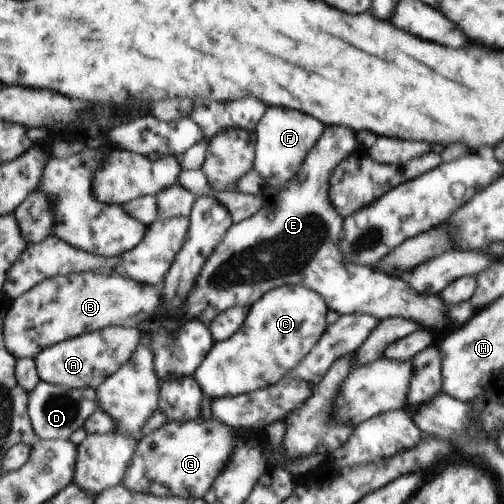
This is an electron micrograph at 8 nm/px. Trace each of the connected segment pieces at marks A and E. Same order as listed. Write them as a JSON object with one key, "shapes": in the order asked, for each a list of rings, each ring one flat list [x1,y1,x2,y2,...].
{"shapes":[[[112,325,59,342,36,355,35,363,42,381,71,389,98,388,123,364,130,362,142,338,136,327]],[[328,126,322,138,310,149,302,161,298,172,281,189,266,193,263,208,250,219,234,223,226,236,212,252,195,287,188,293,183,306,182,323,198,319,206,325,212,323,228,308,250,308,262,294,268,290,296,284,310,288,326,301,330,311,341,315,365,314,379,321,390,317,400,317,412,321,423,329,441,330,444,334,451,328,447,317,447,306,438,295,427,295,413,289,405,280,388,278,386,274,376,272,374,267,344,264,338,243,341,237,344,218,336,212,329,199,329,182,332,171,349,154,354,152,356,138,354,132,342,126]]]}

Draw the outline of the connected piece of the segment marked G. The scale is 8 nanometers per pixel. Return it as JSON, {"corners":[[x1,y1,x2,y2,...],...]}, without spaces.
{"corners":[[198,418,187,421,168,420,152,432,142,436,137,442,136,450,130,459,126,472,121,480,121,485,135,493,154,495,157,497,182,497,202,499,204,495,214,486,220,471,228,466,231,459,231,450,235,447,238,429,231,428,227,424,216,419]]}

